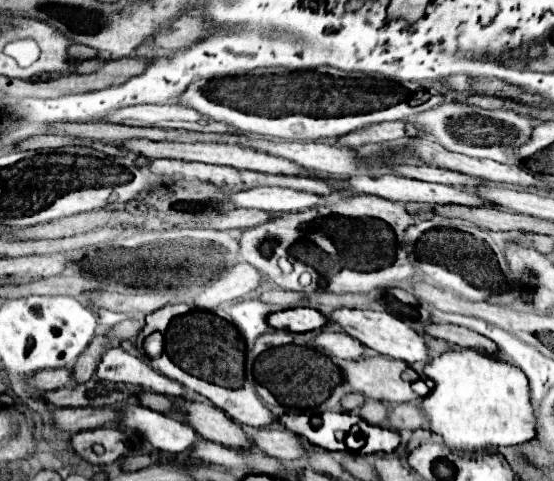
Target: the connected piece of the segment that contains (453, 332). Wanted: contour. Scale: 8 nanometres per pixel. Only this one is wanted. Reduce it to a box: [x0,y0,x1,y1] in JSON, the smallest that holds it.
[427,324,499,354]

